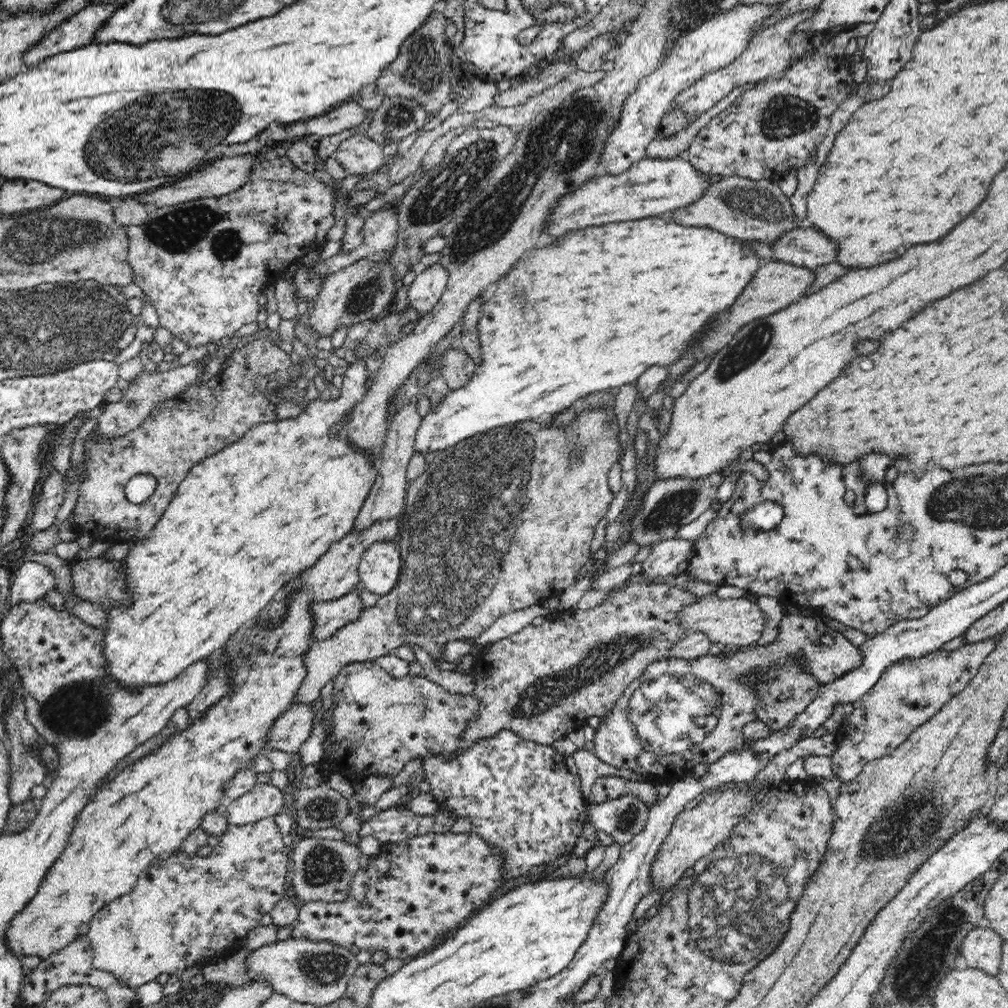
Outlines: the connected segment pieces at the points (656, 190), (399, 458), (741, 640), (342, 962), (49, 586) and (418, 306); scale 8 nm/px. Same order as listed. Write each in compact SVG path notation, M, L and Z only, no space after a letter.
M685 155L674 159L652 159L648 157L636 161L628 170L620 174L607 174L602 178L594 177L588 184L584 184L580 190L563 196L547 224L544 224L546 225L545 232L554 236L554 238L561 238L574 229L658 217L664 212L689 207L696 203L699 198L702 198L702 195L708 192L710 188L712 188L712 183L709 180L708 173L700 172L698 168L692 166Z
M414 403L403 406L390 418L385 444L382 446L379 471L377 472L375 483L372 485L363 507L360 509L354 521L355 530L364 530L364 528L368 528L368 524L372 524L374 520L392 518L392 516L397 516L402 512L409 483L406 474L407 466L415 450L415 436L420 425L420 416L416 411Z
M713 595L700 597L700 602L682 610L678 614L678 621L684 629L702 632L710 638L712 643L722 643L732 649L757 645L768 622L766 614L759 608L759 604L749 600L747 596L719 600Z
M292 937L257 949L247 960L251 978L263 978L271 982L274 993L285 994L298 1002L317 1007L344 997L349 980L358 968L356 955L343 946Z
M25 561L12 576L9 605L34 604L55 588L55 574L45 564Z
M440 262L418 271L412 283L407 287L409 304L419 314L430 315L430 310L436 306L447 287L448 279L449 270L440 265Z

